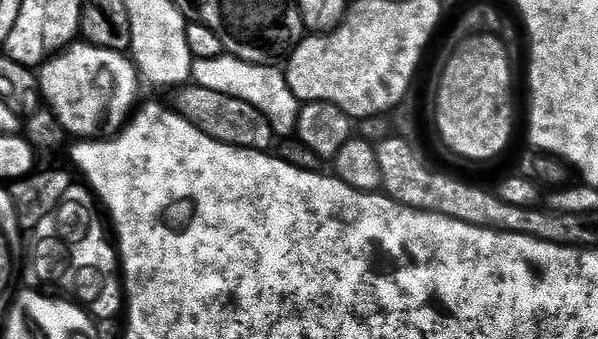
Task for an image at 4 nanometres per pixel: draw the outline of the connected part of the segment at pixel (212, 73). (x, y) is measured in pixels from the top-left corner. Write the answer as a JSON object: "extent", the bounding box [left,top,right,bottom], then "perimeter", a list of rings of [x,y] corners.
{"extent":[191,53,302,139],"perimeter":[[[223,53],[216,59],[195,60],[191,80],[193,84],[200,87],[218,91],[224,95],[232,95],[233,98],[244,99],[245,102],[256,107],[268,119],[277,138],[286,139],[297,132],[302,103],[288,87],[285,72],[277,66],[249,64],[236,56]]]}

